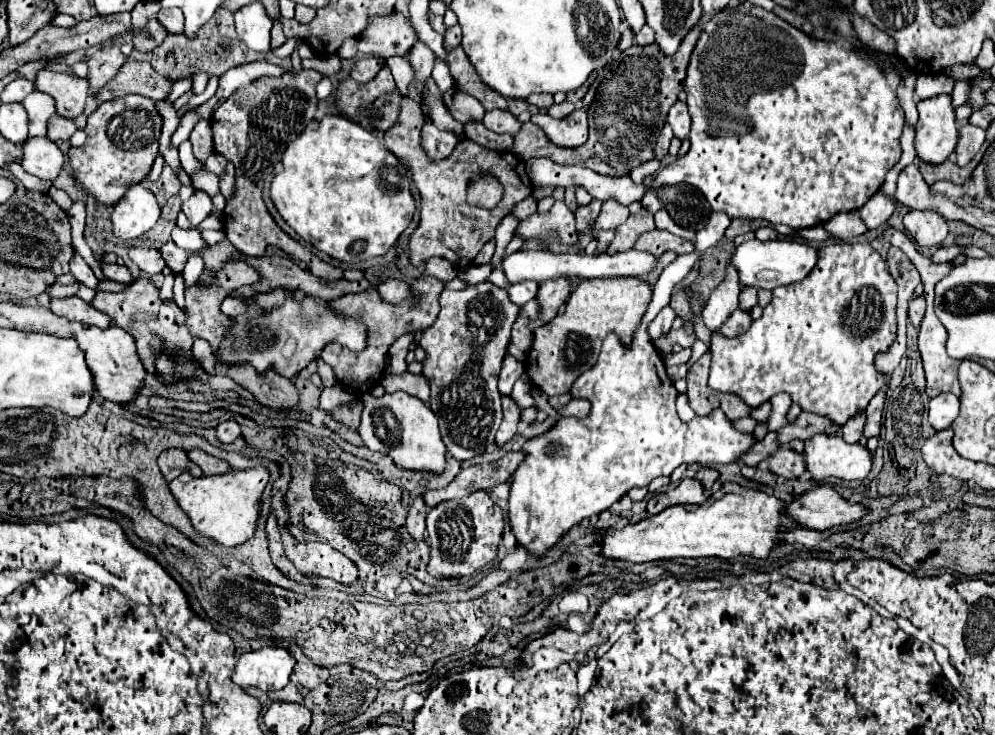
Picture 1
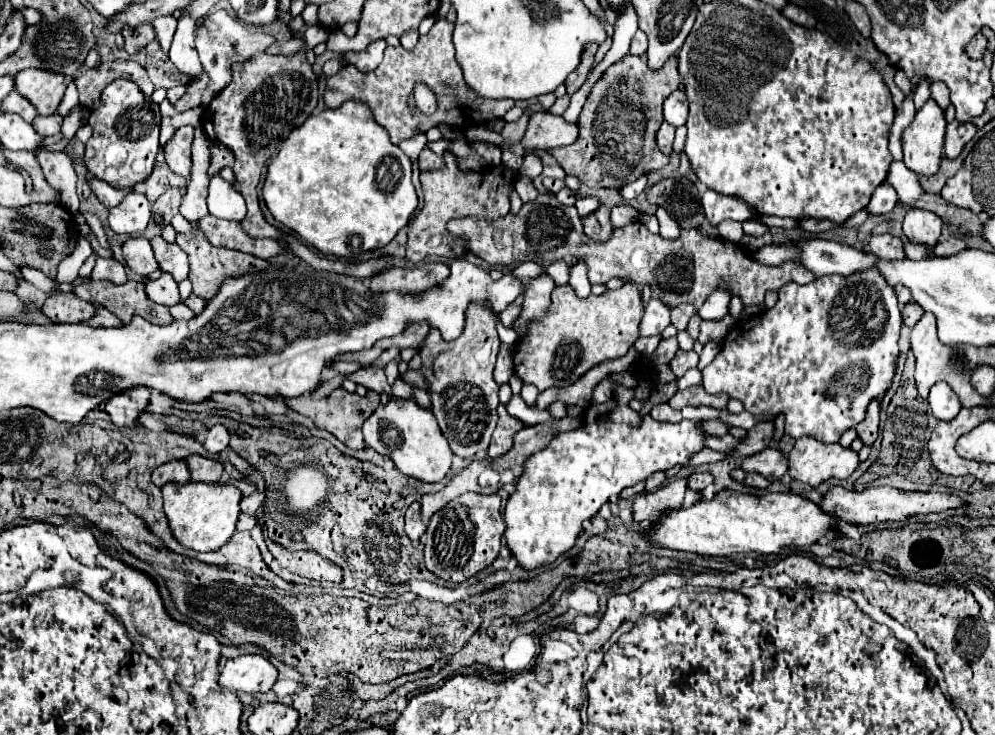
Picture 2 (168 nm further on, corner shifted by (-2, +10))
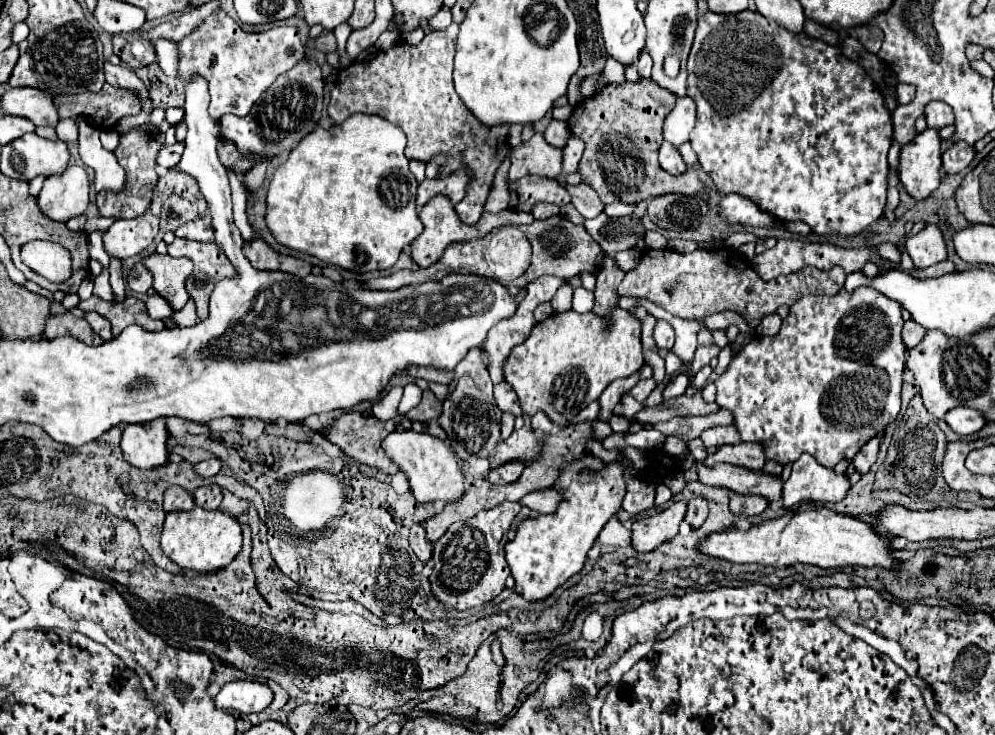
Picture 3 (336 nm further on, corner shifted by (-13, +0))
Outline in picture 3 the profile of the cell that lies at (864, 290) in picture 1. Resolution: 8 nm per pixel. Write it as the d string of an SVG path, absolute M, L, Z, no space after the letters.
M857 287L855 291L845 291L841 289L837 295L827 297L827 295L805 295L801 299L797 299L791 305L791 313L783 319L781 331L773 337L769 335L755 335L729 363L727 371L715 381L717 387L717 405L723 409L733 411L735 415L735 425L741 433L743 441L759 441L765 445L767 451L767 459L775 459L783 465L793 463L799 459L801 453L811 453L817 461L825 463L825 467L835 467L841 459L853 459L855 453L875 435L879 435L891 421L895 421L895 417L899 415L901 409L901 387L903 387L903 369L905 369L905 361L907 361L907 347L901 339L901 327L903 327L903 317L901 317L903 307L891 299L887 299L885 295L881 295L879 291L871 289L871 287Z

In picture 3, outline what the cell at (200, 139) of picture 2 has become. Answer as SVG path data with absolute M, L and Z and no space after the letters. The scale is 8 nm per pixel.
M197 217L195 221L189 221L185 225L181 225L179 229L175 229L177 237L187 237L193 241L211 241L213 239L213 227L207 223L207 217Z

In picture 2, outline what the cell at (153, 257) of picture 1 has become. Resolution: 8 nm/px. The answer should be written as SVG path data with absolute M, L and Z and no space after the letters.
M146 237L128 239L122 247L122 253L124 253L124 263L134 273L138 273L140 277L146 277L146 275L150 275L152 271L158 269L156 259L154 259L154 251L152 251Z

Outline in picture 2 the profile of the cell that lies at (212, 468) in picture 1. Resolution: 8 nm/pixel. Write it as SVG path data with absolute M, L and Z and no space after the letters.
M192 455L186 459L190 481L202 481L202 483L218 483L222 477L222 463L216 459L206 459Z

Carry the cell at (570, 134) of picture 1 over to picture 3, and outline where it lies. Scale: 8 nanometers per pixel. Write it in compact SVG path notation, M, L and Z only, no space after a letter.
M535 133L529 143L511 149L509 179L517 181L525 175L541 175L555 179L563 169L563 149L545 141L543 133Z

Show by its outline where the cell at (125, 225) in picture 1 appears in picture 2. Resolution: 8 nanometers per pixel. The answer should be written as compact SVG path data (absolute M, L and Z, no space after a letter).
M130 191L120 205L110 209L108 215L108 227L118 235L140 233L146 229L148 221L150 221L150 201L146 199L146 195L134 191Z

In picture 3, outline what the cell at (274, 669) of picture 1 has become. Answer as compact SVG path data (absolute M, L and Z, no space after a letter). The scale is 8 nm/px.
M241 679L225 683L215 697L217 707L233 709L237 713L259 713L273 701L273 691L267 683Z

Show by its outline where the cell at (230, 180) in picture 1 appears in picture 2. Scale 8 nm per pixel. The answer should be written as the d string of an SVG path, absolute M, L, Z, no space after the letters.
M210 143L210 175L220 173L220 169L224 167L232 167L234 165L234 155L230 153L230 149L226 149L226 145L222 143Z

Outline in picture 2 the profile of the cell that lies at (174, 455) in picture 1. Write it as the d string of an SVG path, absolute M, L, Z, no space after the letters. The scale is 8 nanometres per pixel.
M170 461L160 465L154 473L152 473L152 481L154 485L168 485L168 483L188 483L190 481L190 473L184 461Z

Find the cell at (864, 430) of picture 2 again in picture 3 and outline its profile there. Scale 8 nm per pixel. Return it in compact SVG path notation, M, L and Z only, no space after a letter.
M877 435L877 437L869 439L869 443L865 443L865 447L861 447L861 451L853 457L853 465L857 467L859 473L867 473L871 469L871 465L877 461L879 445L881 445L881 437Z

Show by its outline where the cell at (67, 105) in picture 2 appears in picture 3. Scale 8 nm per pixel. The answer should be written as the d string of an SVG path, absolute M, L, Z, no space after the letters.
M85 117L75 119L79 125L79 153L85 165L95 169L95 189L97 191L121 191L125 185L125 171L117 163L111 151L105 151L99 141L99 129L91 125Z

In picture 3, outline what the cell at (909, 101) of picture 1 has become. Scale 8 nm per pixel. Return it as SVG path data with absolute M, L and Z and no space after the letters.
M897 83L897 97L899 97L899 103L911 103L915 97L915 87L905 85L905 83Z

